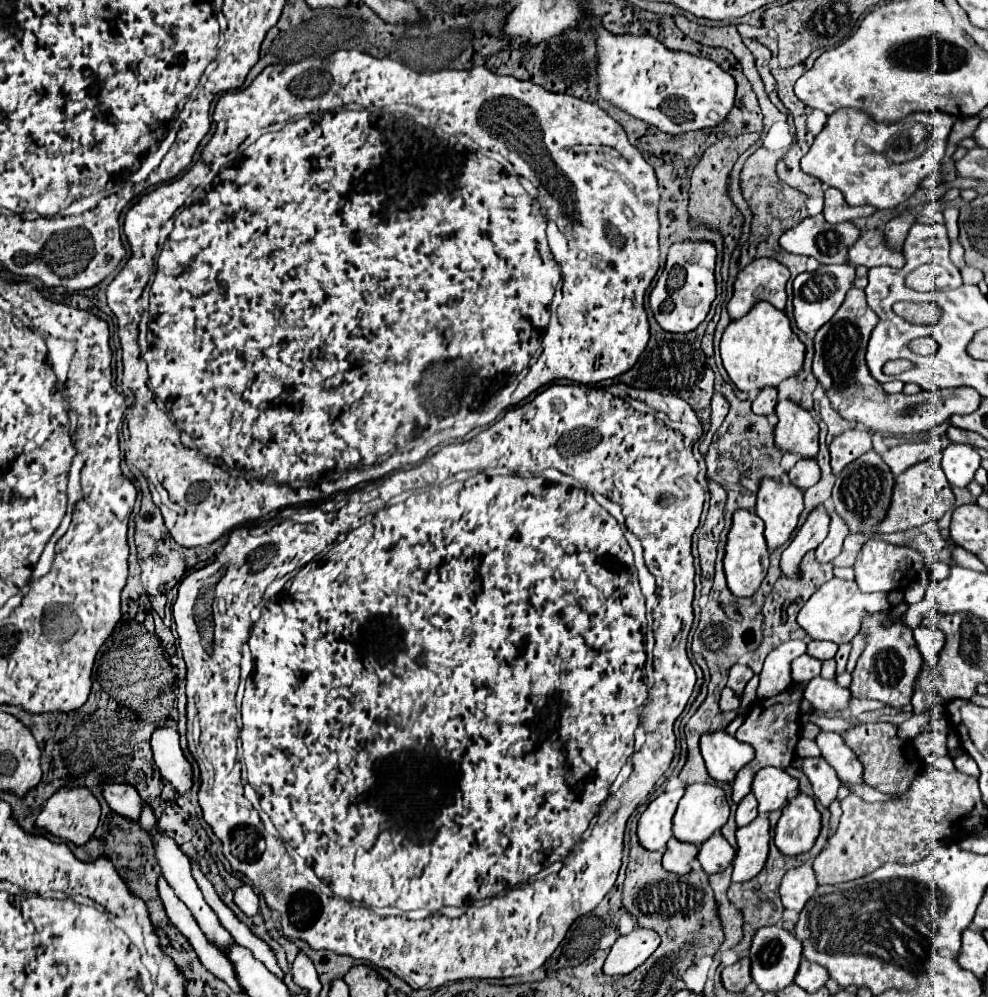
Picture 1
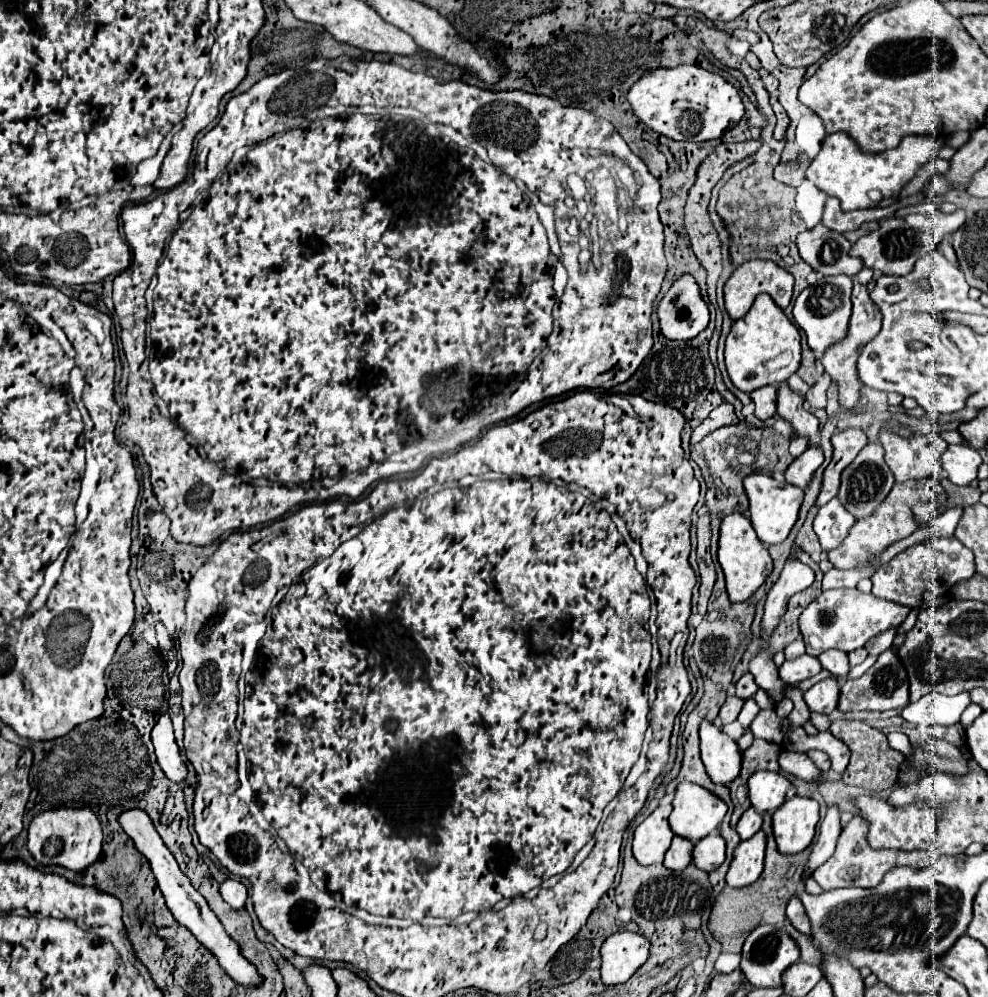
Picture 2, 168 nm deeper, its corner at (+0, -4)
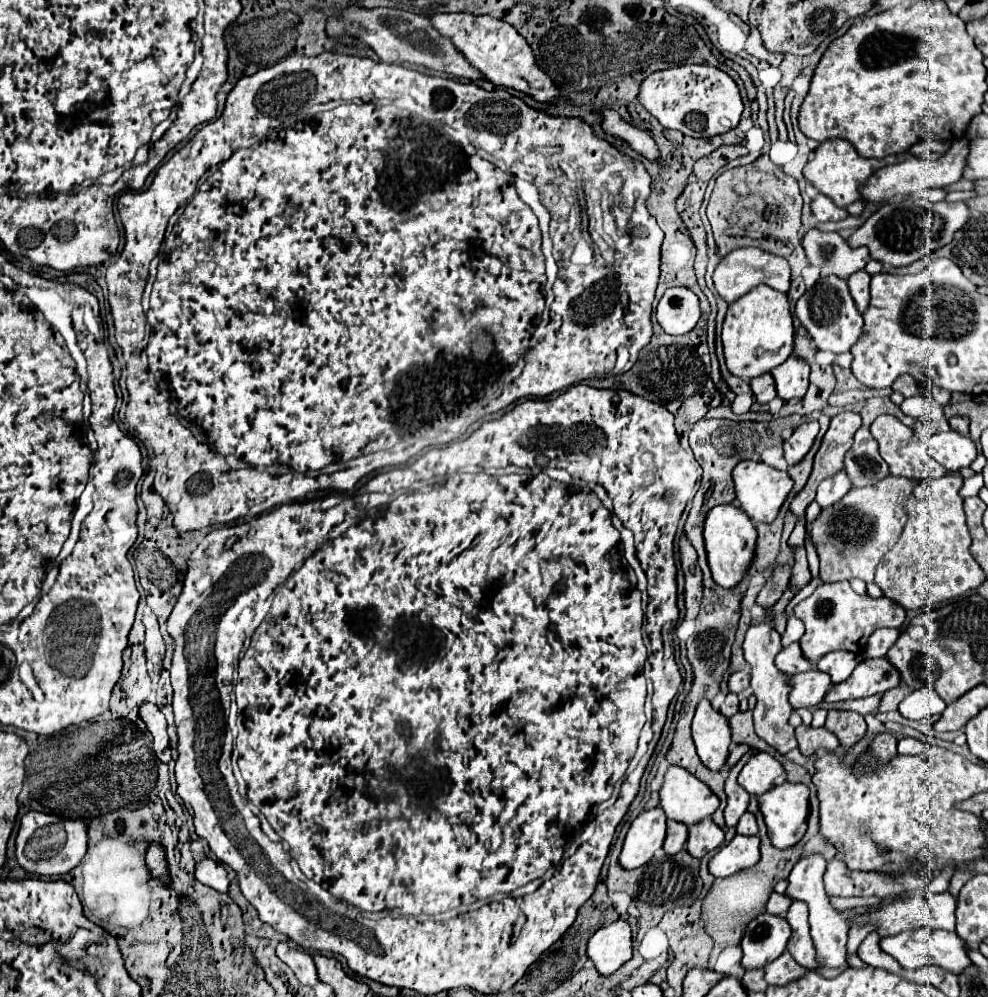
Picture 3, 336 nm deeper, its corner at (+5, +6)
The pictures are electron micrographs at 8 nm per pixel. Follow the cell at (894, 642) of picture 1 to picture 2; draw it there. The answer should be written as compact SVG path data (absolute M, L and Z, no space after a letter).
M894 649L884 651L878 661L858 679L848 679L840 687L840 699L838 699L838 711L886 711L886 709L900 709L908 705L908 681L906 681L906 669L898 661L898 655Z

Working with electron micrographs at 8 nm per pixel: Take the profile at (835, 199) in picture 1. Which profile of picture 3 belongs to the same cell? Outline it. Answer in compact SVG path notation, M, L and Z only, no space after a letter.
M819 193L819 195L813 199L811 211L813 211L813 215L815 215L819 221L841 221L841 219L845 219L845 217L849 215L847 209L837 207L837 205L835 205L827 195L823 195L823 193Z

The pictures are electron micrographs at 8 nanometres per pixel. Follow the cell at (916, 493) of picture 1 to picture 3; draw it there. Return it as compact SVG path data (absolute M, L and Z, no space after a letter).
M885 477L873 487L851 489L845 499L821 511L817 521L807 527L821 559L821 579L825 583L859 577L873 581L875 565L893 547L907 521L905 503L915 489L917 481L907 477Z

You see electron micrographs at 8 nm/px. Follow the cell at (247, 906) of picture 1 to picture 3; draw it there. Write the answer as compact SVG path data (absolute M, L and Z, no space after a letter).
M205 859L201 863L197 863L197 869L195 869L195 877L215 889L215 891L229 891L229 877L227 877L227 871L223 867L223 863L215 861L215 859Z

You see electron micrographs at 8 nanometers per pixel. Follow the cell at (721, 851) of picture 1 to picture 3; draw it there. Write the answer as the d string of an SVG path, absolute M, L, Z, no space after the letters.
M703 819L701 823L689 827L689 839L687 839L687 851L701 859L707 851L713 851L721 847L725 841L723 829L717 827L711 819Z

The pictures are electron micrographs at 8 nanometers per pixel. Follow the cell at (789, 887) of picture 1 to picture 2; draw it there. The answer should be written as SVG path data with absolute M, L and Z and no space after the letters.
M796 895L790 899L790 903L788 903L788 907L786 907L786 917L790 919L790 923L792 923L800 933L812 937L810 919L808 919L808 915L806 915L806 911L804 911L804 905L798 901Z

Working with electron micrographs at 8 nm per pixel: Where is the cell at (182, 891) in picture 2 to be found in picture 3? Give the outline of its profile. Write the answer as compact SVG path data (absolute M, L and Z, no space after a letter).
M151 841L145 853L145 861L147 861L147 869L151 877L169 889L171 883L169 883L169 863L165 857L165 847L157 841Z

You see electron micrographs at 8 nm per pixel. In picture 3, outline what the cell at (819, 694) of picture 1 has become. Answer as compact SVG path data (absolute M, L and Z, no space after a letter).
M811 669L807 673L797 673L793 677L793 691L789 695L789 703L793 707L813 709L823 701L829 687L831 687L829 675L825 675L819 669Z

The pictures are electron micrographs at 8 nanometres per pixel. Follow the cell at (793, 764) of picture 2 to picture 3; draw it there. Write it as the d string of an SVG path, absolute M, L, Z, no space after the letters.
M767 617L765 621L751 625L747 629L745 641L743 641L743 653L745 653L745 661L751 665L751 689L753 689L753 695L757 697L757 705L753 709L755 731L773 749L777 749L781 755L785 755L797 747L793 727L787 723L787 719L793 711L793 707L789 703L789 693L791 693L793 685L791 685L791 675L779 671L773 663L773 659L777 657L777 651L781 651L781 635L773 627L773 617Z

